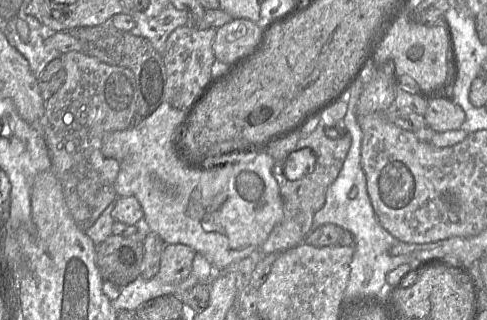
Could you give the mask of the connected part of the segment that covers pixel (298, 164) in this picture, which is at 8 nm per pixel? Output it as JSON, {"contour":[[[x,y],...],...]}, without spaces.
{"contour":[[[321,119],[317,128],[301,138],[292,152],[283,160],[275,160],[273,175],[279,186],[284,216],[260,247],[262,257],[291,249],[311,233],[314,216],[324,206],[327,190],[338,177],[350,146],[351,135],[342,120],[335,126],[325,126]]]}

